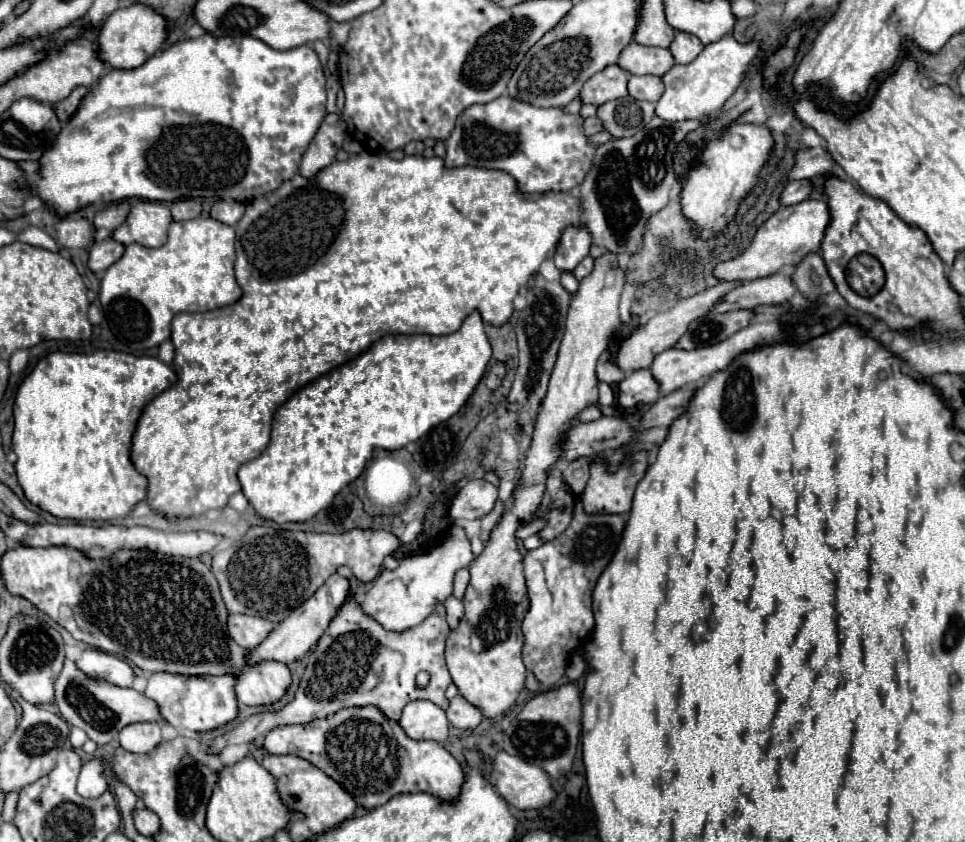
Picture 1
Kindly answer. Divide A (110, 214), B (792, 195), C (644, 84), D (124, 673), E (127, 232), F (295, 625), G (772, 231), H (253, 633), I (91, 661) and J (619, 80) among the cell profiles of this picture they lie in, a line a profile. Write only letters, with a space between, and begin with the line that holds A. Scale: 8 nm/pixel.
A
B
C
D I
E
F
G
H
J

